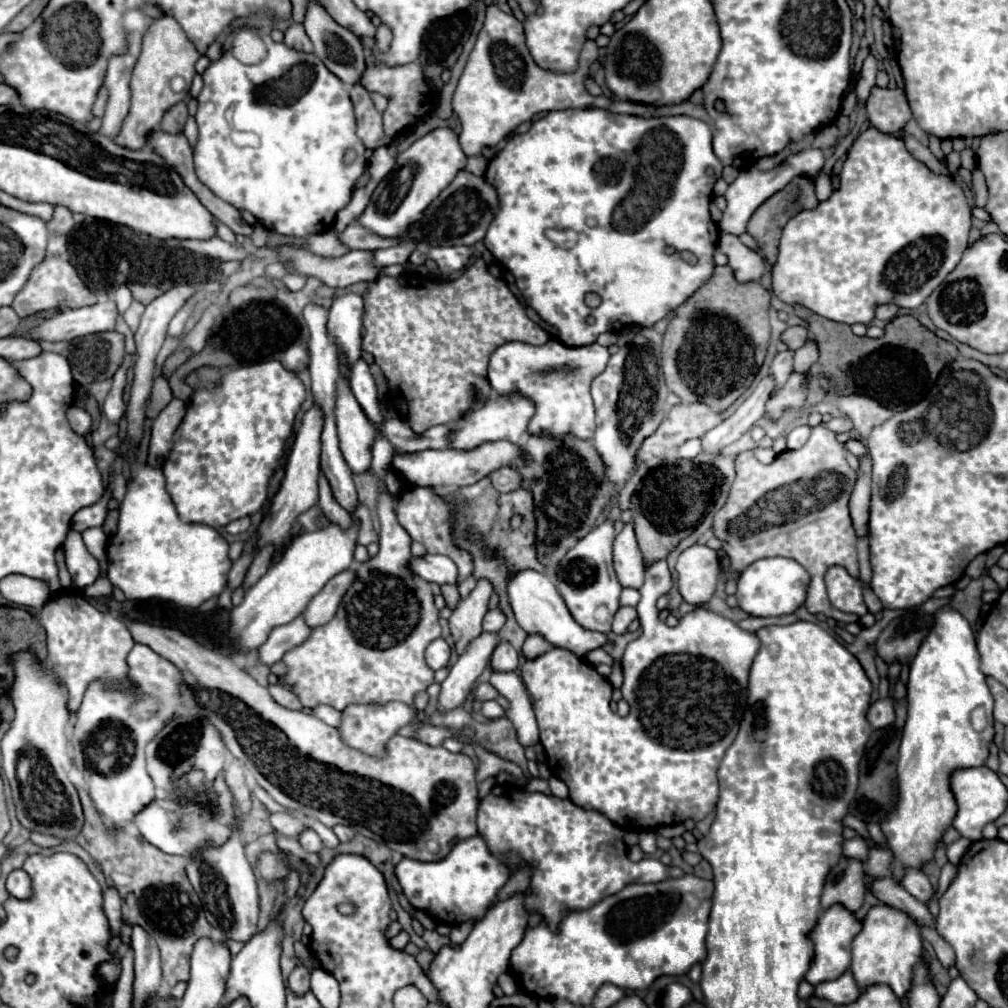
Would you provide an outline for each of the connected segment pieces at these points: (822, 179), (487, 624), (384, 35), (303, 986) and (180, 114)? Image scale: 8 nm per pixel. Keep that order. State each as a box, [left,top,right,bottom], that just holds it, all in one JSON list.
[[815,174,833,200],[483,608,505,632],[377,24,391,50],[287,966,311,994],[161,102,187,132]]

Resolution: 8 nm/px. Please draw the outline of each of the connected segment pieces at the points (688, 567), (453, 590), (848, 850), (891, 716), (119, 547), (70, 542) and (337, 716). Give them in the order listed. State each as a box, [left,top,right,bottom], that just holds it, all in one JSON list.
[[677,544,721,606],[441,584,459,608],[843,836,867,862],[867,696,895,728],[109,456,231,608],[63,530,99,588],[311,704,341,726]]

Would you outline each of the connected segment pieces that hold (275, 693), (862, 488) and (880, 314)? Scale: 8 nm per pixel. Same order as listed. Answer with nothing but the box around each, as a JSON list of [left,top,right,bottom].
[[269,684,303,710],[849,458,871,536],[875,304,899,322]]

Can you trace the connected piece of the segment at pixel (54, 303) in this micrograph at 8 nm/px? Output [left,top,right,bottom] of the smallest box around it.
[13,254,99,318]

